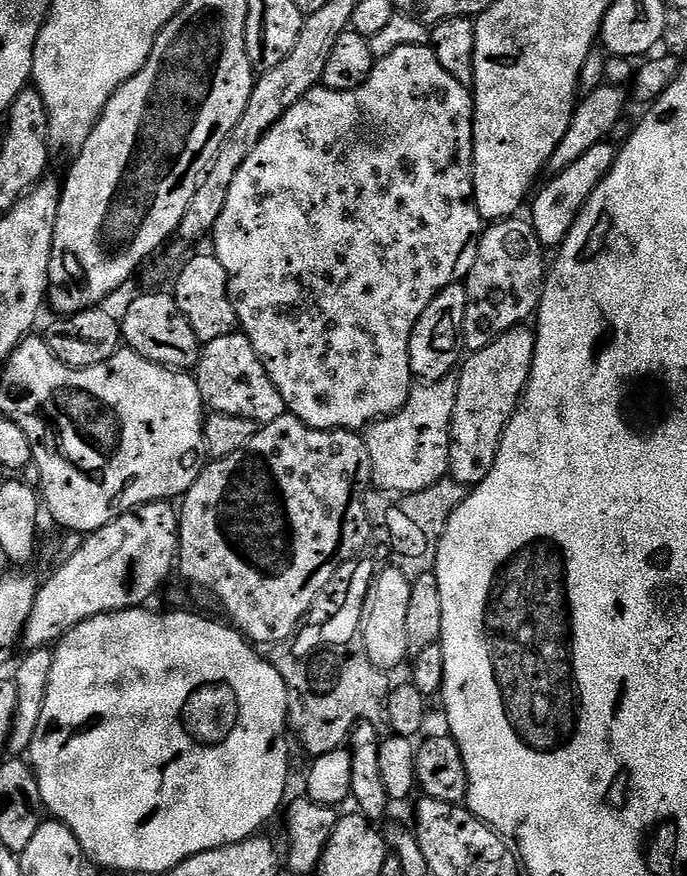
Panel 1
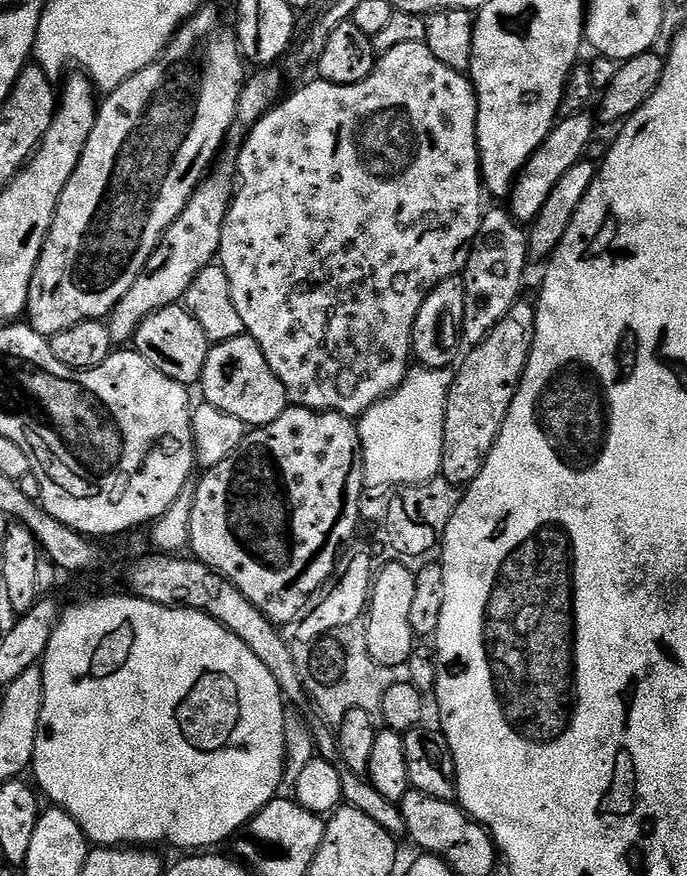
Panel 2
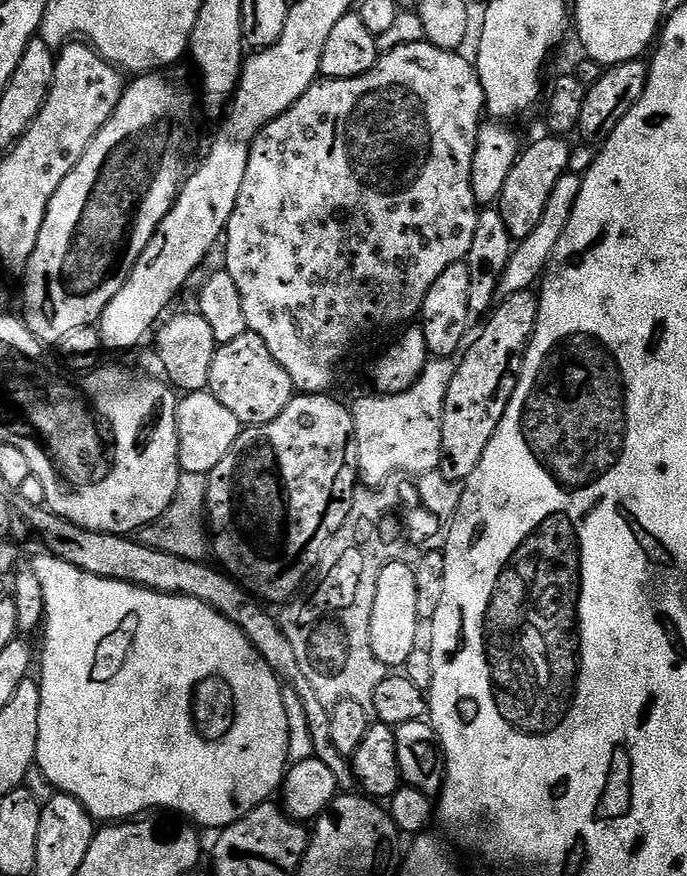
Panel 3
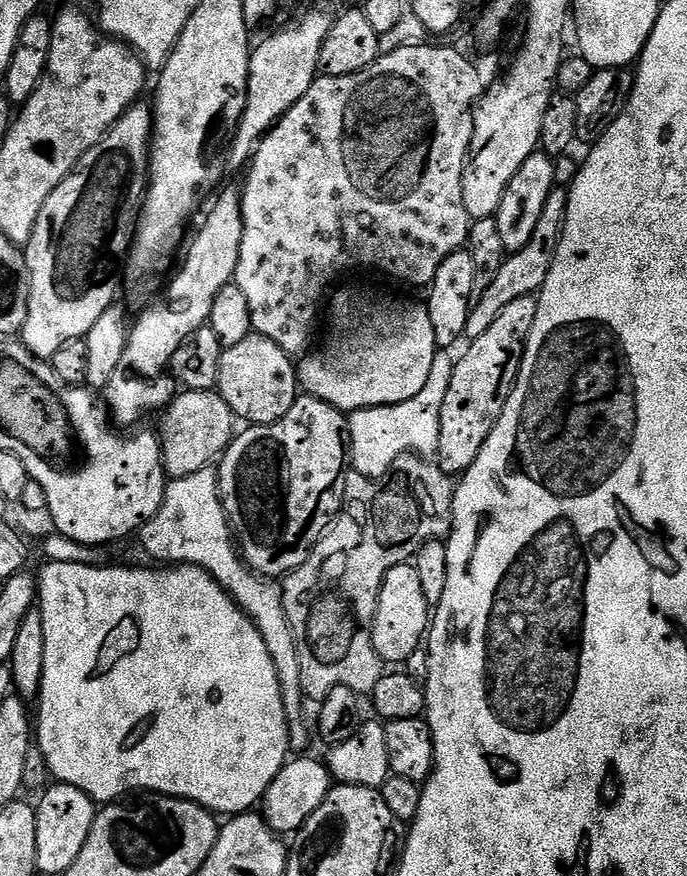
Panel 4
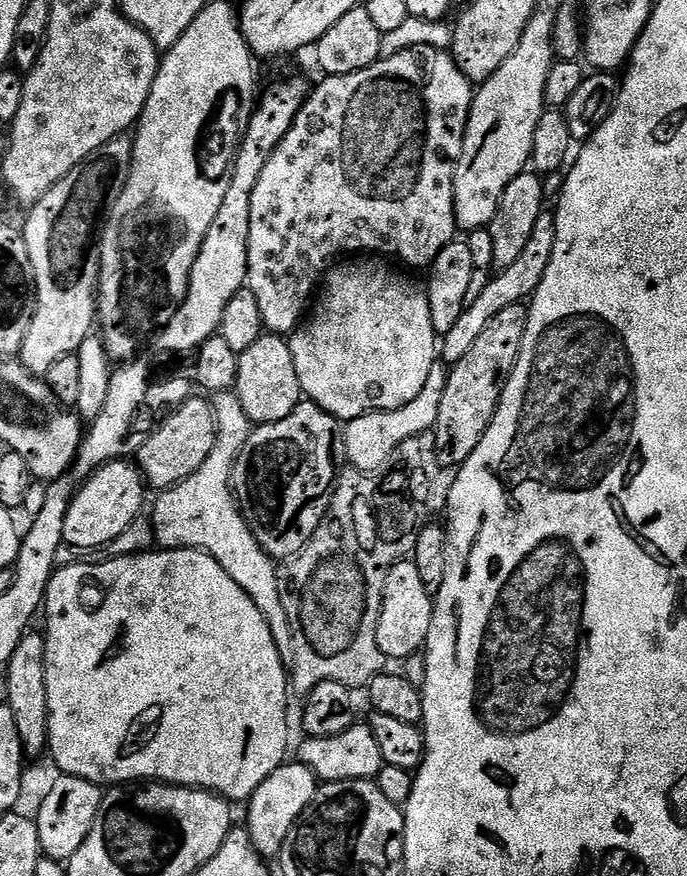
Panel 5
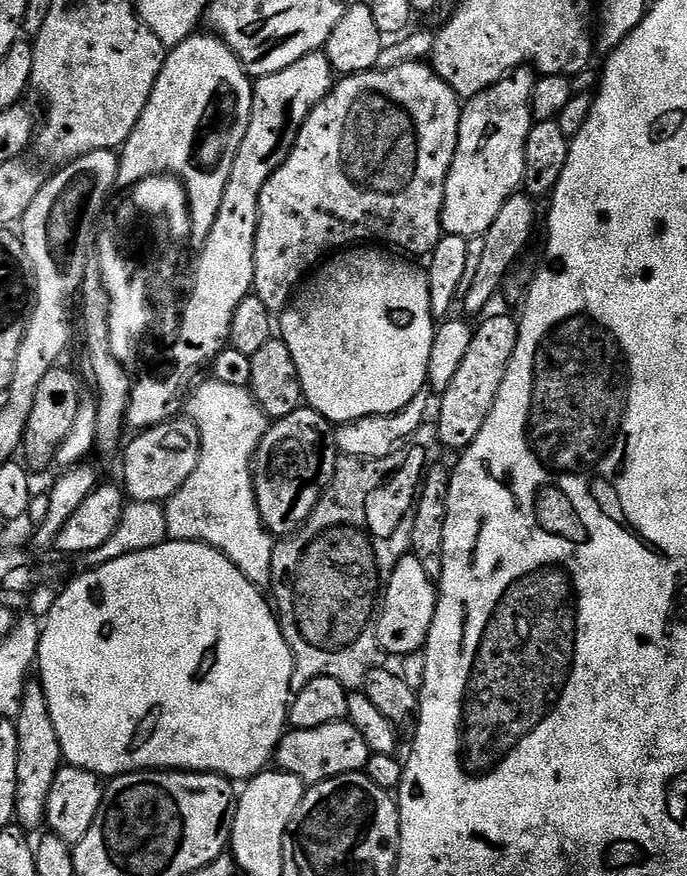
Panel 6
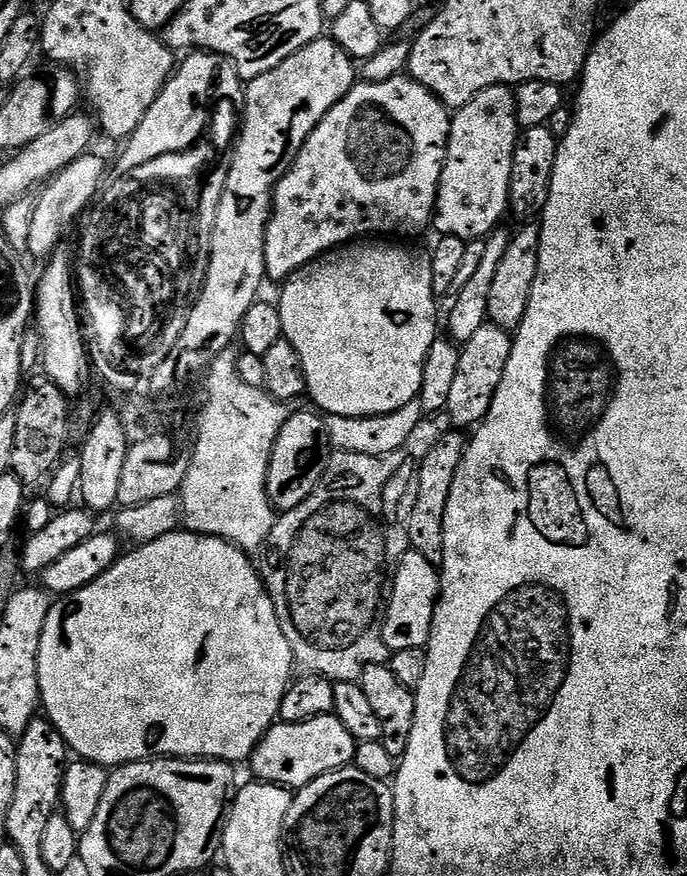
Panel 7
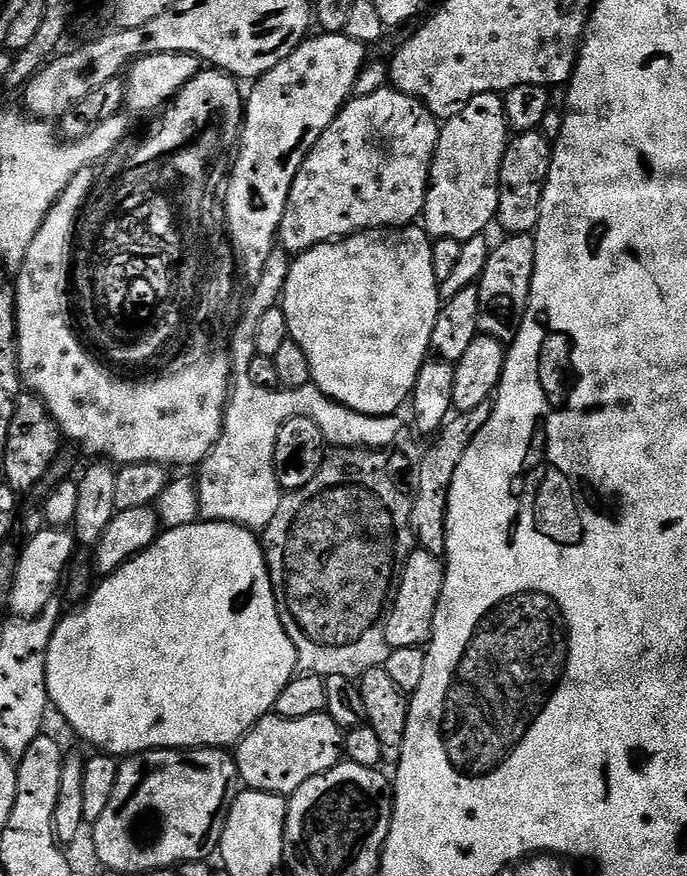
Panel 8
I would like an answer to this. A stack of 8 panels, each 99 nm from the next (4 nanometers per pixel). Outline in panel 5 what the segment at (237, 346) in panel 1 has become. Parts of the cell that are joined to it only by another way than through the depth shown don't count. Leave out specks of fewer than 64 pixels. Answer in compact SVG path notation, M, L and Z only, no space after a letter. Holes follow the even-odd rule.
M265 334L250 346L250 350L239 353L238 378L234 389L246 418L259 426L270 422L282 422L300 403L302 393L298 382L298 370L294 370L294 354L288 340L275 334Z

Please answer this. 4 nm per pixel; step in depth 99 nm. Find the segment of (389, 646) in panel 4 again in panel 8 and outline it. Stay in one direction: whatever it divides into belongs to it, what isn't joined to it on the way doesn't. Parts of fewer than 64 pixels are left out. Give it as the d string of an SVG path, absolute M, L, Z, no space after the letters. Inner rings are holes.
M413 550L398 572L398 583L386 612L386 642L392 648L424 646L432 638L432 623L444 585L444 561L429 552Z

